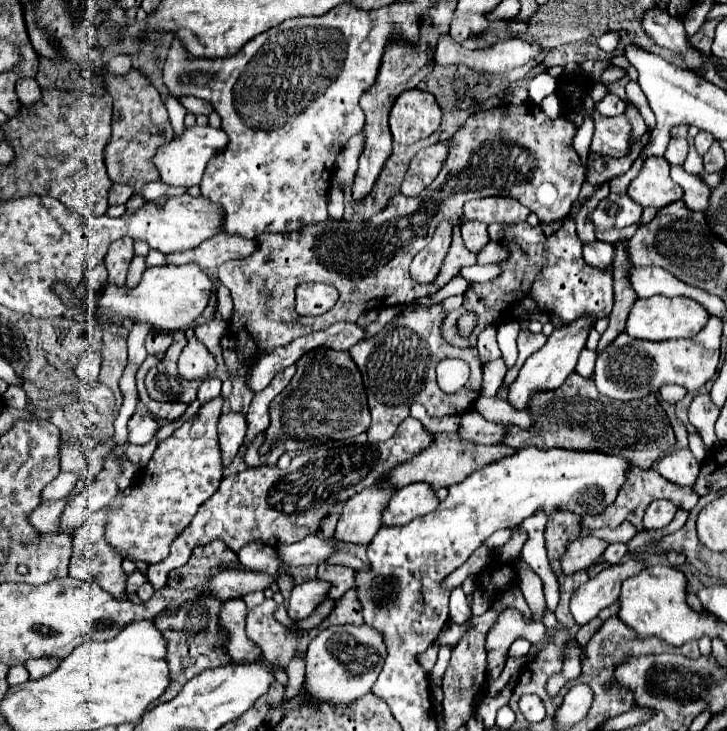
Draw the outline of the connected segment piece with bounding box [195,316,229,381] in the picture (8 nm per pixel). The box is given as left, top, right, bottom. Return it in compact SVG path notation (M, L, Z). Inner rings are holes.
M216 316L212 321L199 325L195 328L195 336L211 352L217 362L214 376L222 381L228 378L227 367L225 365L222 349L219 345L220 339L229 328L229 323Z

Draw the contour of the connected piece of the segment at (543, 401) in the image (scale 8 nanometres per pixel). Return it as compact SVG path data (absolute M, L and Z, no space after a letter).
M571 373L569 379L559 387L559 391L543 391L543 395L535 395L535 399L531 399L529 411L535 413L535 425L527 431L519 429L519 427L507 427L509 435L505 435L505 439L503 439L505 445L511 445L515 449L533 445L539 449L557 447L557 449L571 449L571 451L601 451L605 455L623 457L639 469L651 469L651 465L663 455L663 451L667 451L667 447L673 447L673 443L675 443L675 435L671 429L669 417L653 393L647 397L635 399L635 401L619 403L617 399L603 397L597 391L593 379L581 377L577 373Z

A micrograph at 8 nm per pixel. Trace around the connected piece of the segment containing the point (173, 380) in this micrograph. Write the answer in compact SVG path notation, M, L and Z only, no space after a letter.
M187 339L175 341L165 357L149 369L145 377L145 387L149 391L149 397L155 401L181 401L191 403L193 401L193 381L187 381L179 377L177 362L183 347L187 345Z

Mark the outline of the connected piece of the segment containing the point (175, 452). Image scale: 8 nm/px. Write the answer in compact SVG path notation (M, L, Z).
M221 395L207 401L199 409L199 413L195 413L181 427L177 427L169 439L157 445L151 461L143 469L141 481L137 485L129 485L111 499L109 503L111 511L107 515L107 525L105 525L105 539L111 545L111 549L123 559L129 559L133 563L143 561L145 565L161 563L169 555L169 545L181 535L185 527L189 527L199 505L207 501L219 487L223 479L223 467L219 463L219 437L217 437L217 421L221 415L219 405L221 405Z

